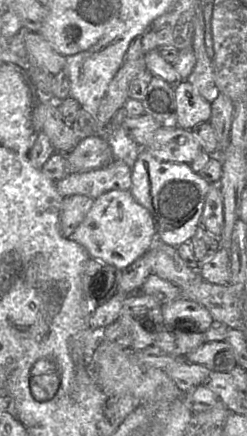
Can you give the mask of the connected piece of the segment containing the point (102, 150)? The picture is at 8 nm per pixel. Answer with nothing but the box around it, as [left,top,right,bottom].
[64,135,115,174]

